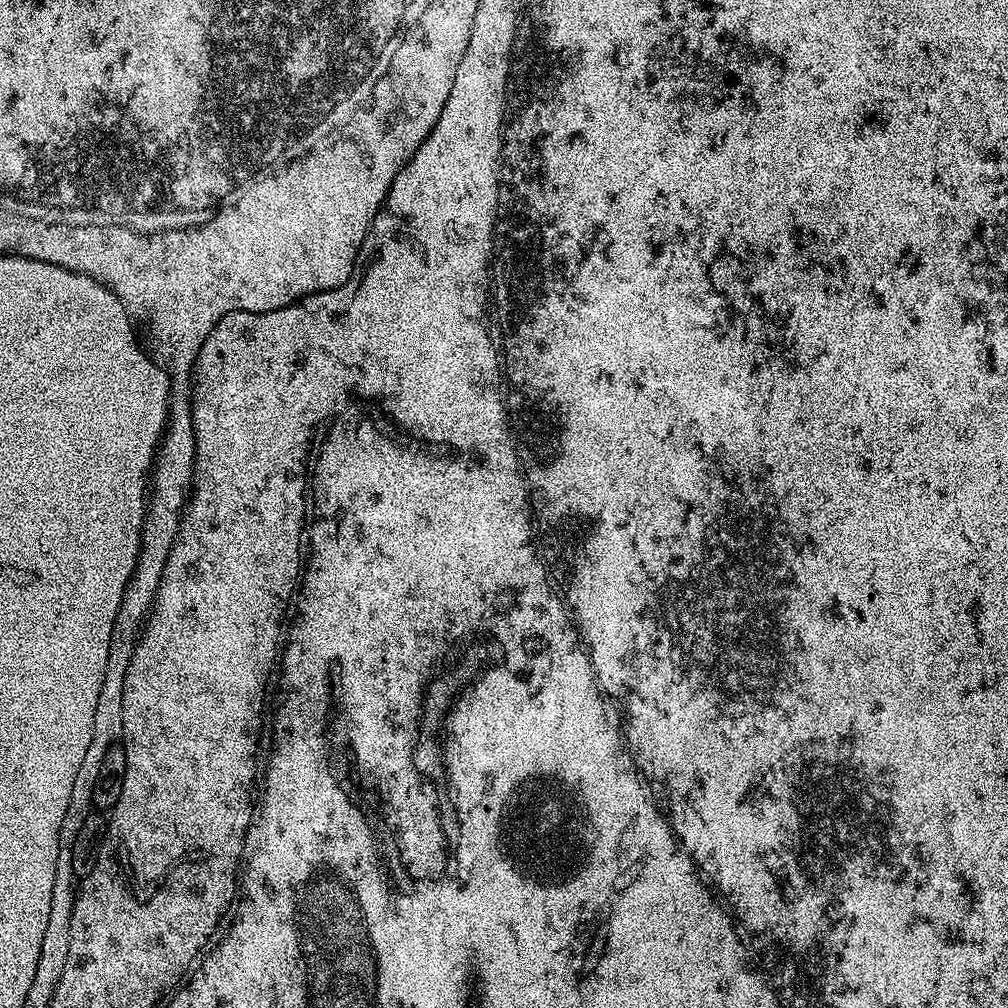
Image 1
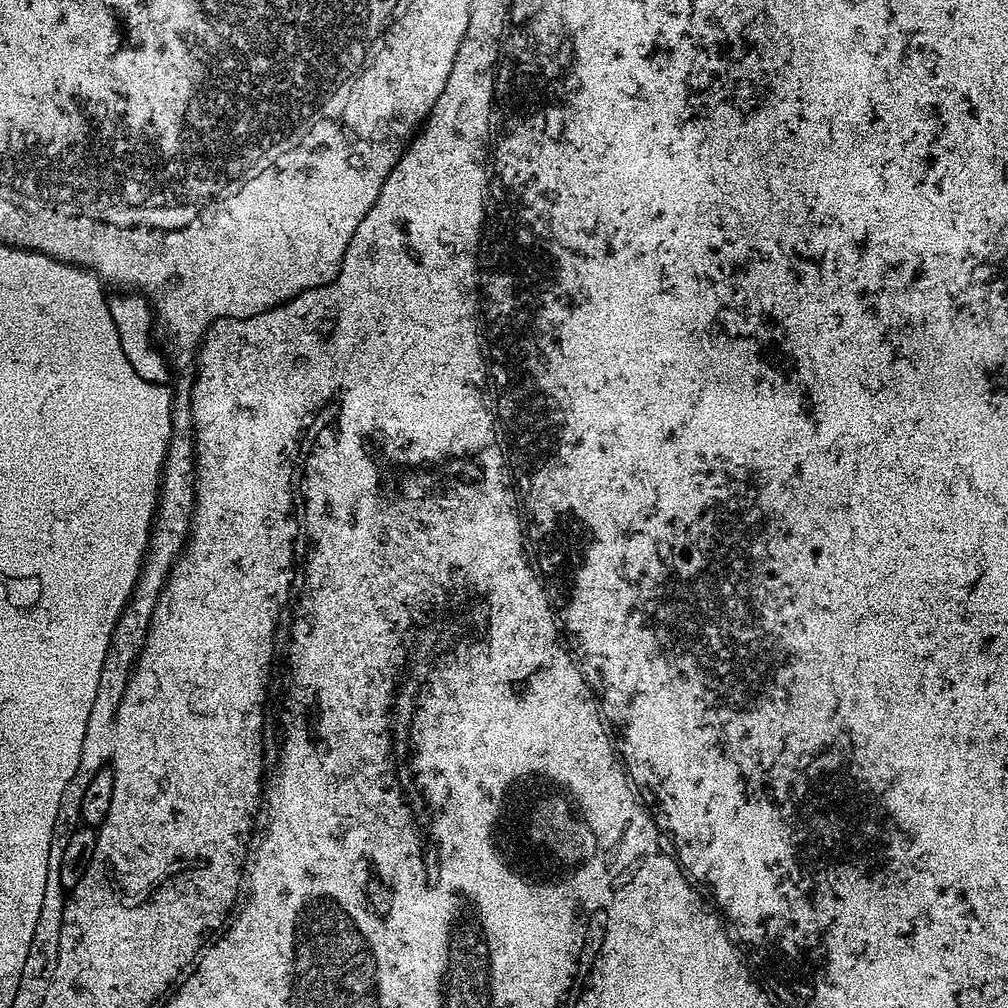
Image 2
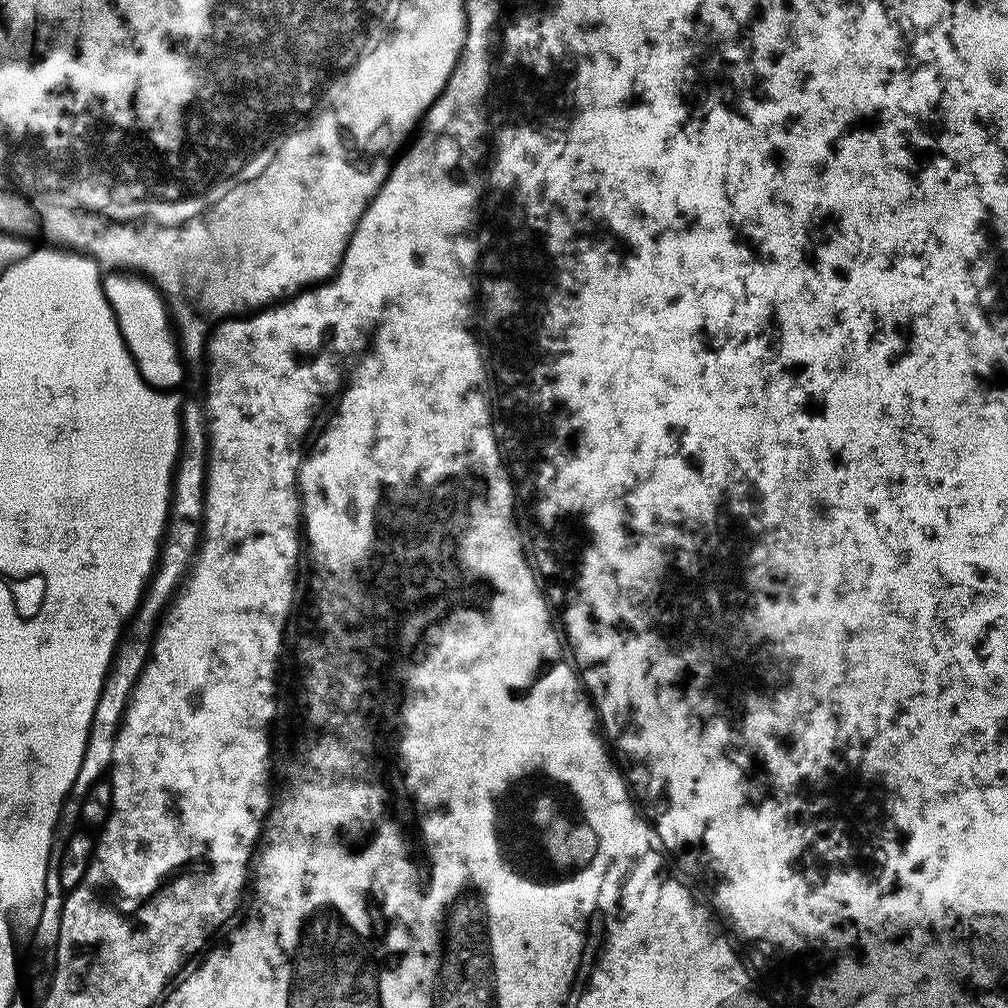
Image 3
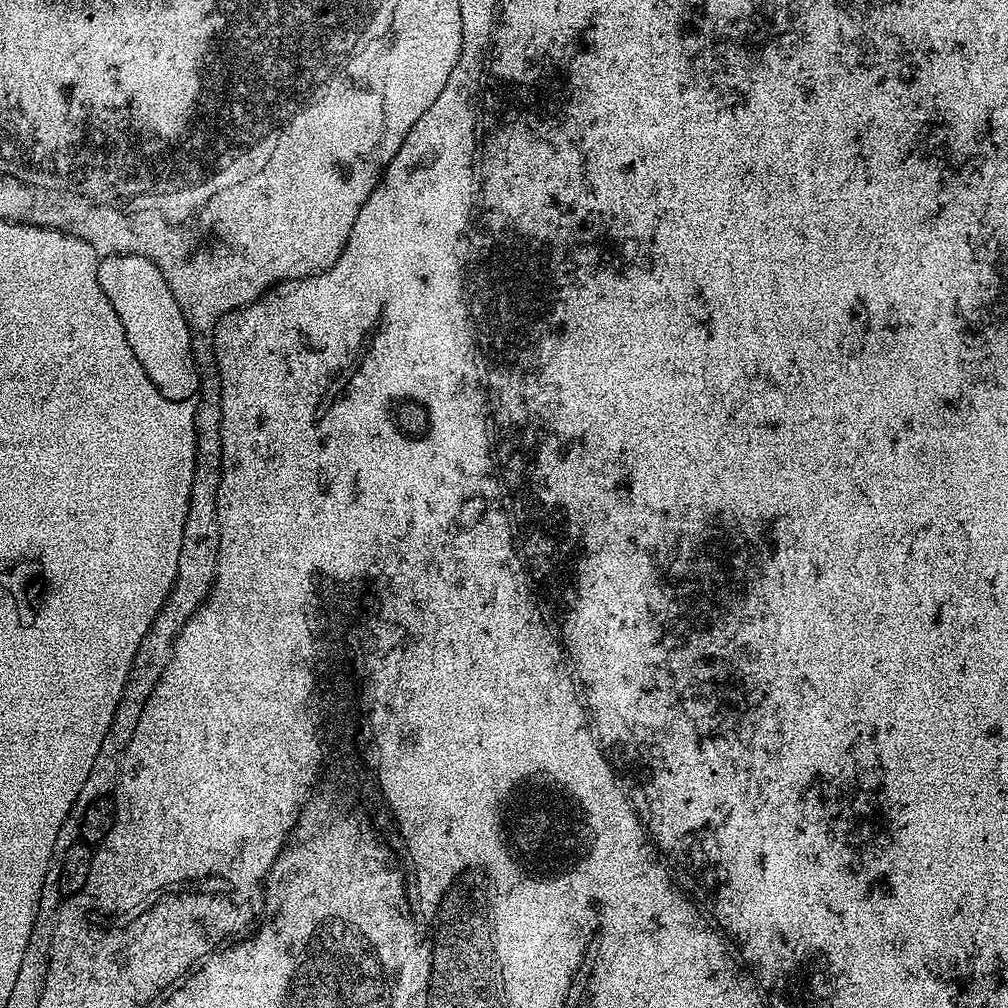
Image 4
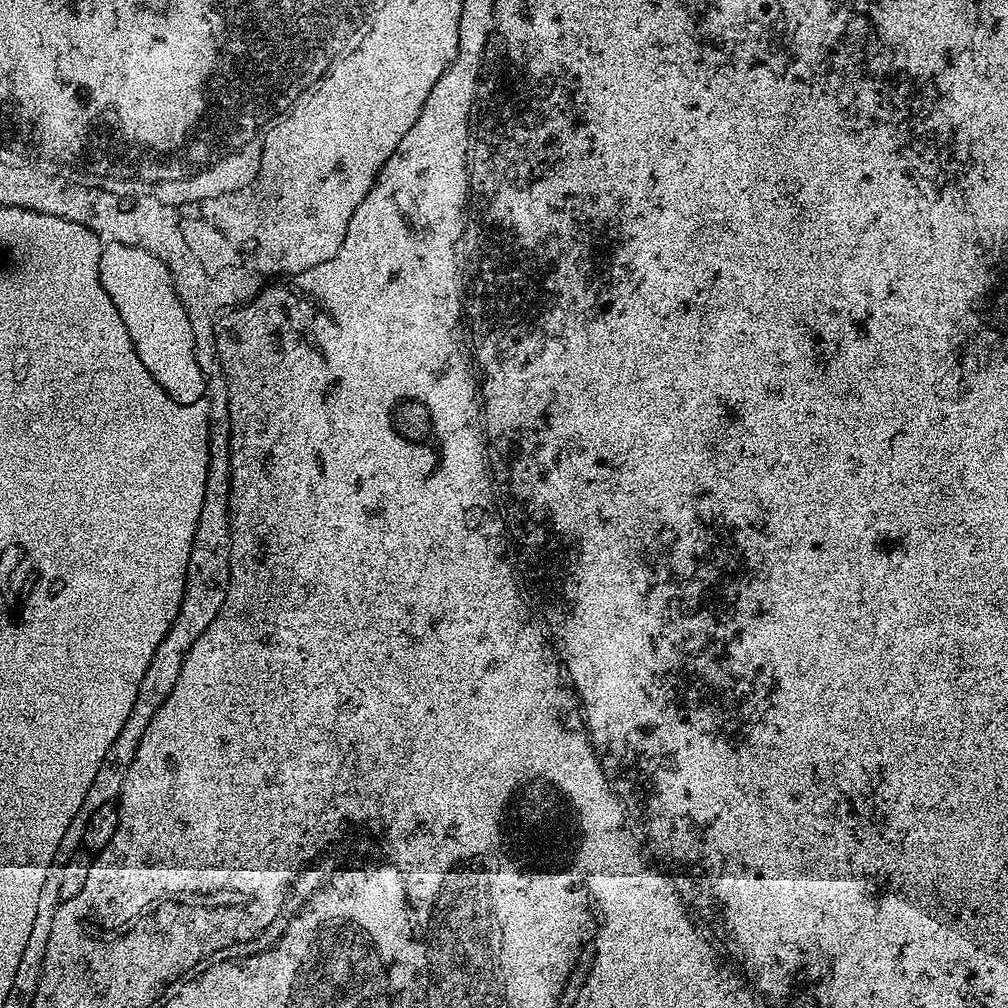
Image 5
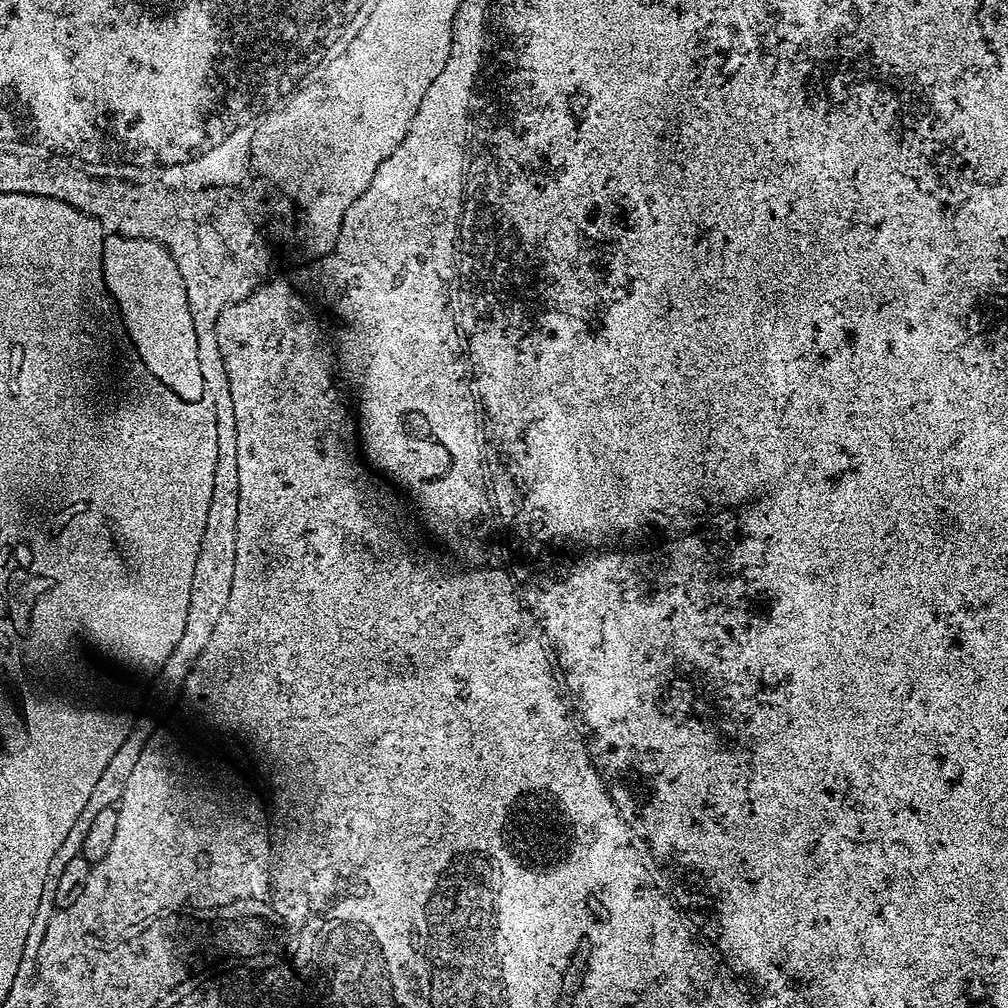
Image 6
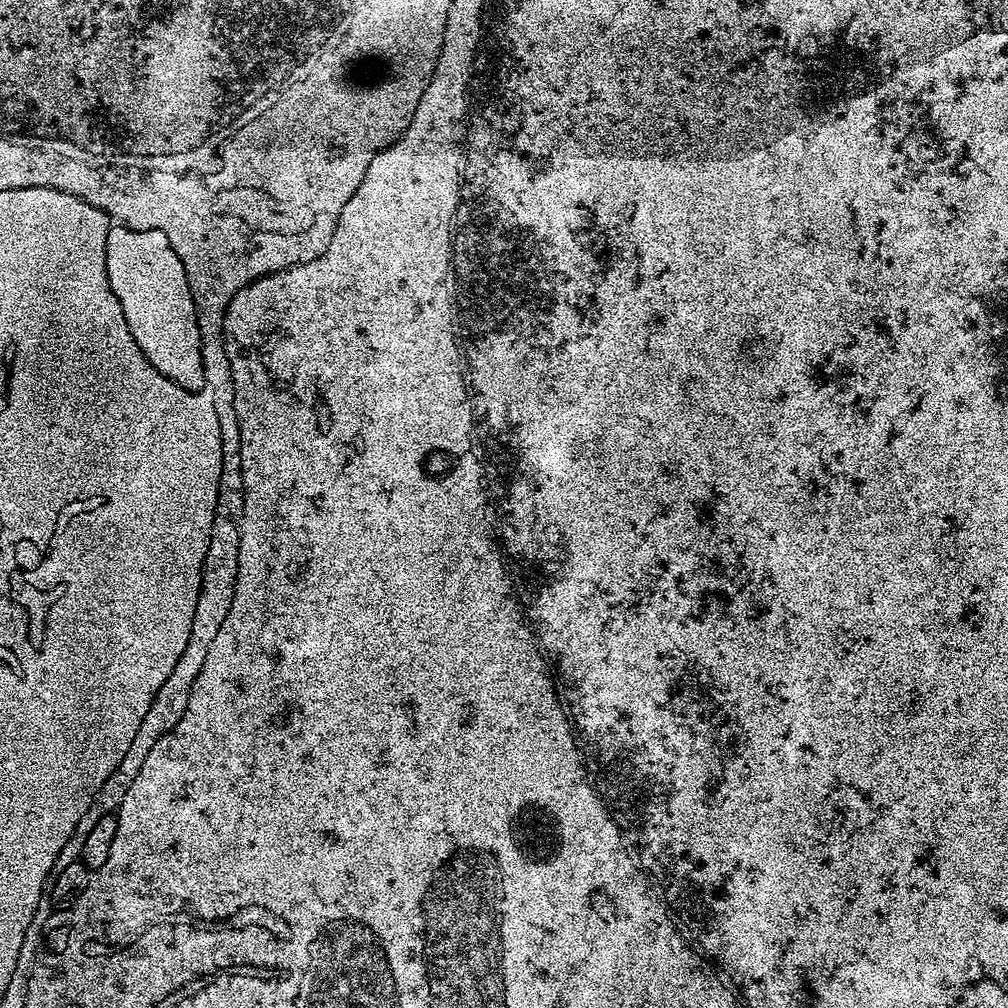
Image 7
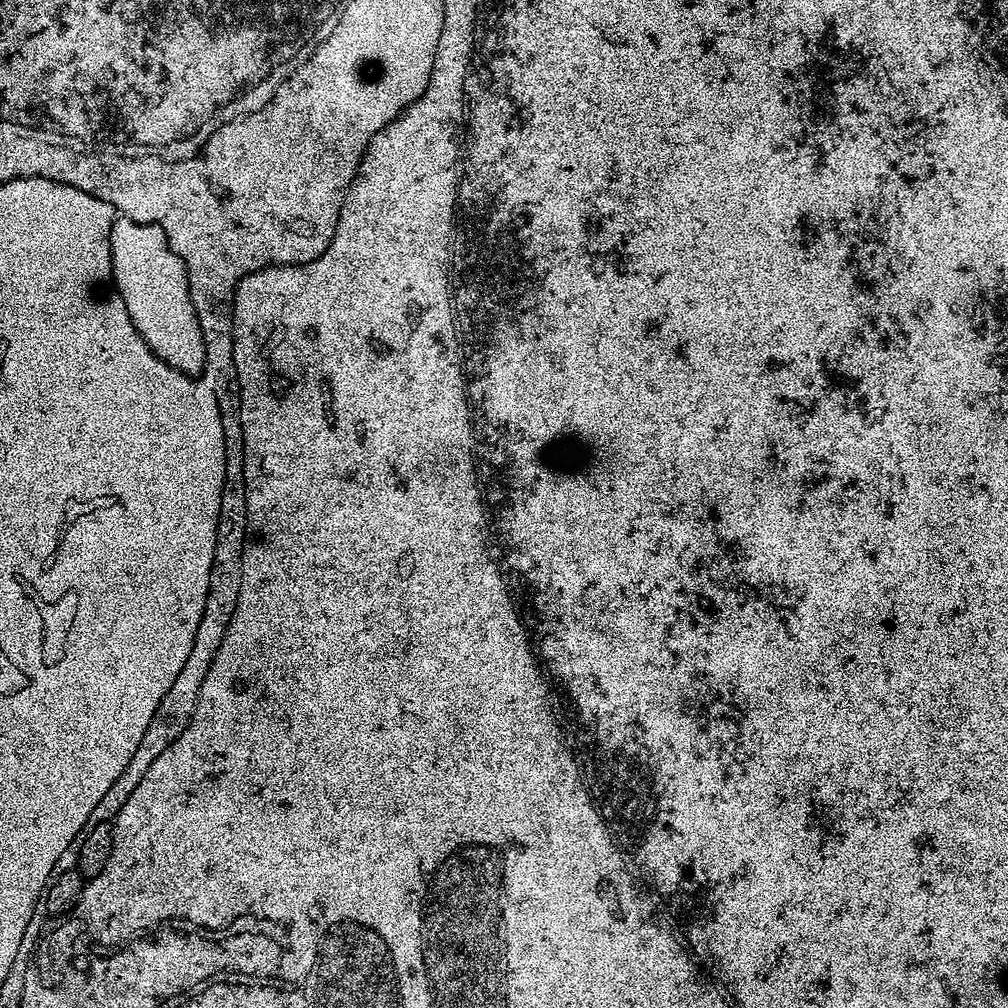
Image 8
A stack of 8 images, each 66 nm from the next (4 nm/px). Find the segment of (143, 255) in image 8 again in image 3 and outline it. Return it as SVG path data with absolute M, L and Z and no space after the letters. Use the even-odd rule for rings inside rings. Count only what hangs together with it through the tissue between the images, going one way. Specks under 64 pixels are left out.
M114 270L103 277L103 290L114 310L119 332L145 381L161 391L176 390L184 378L185 363L171 315L159 288L147 277Z

